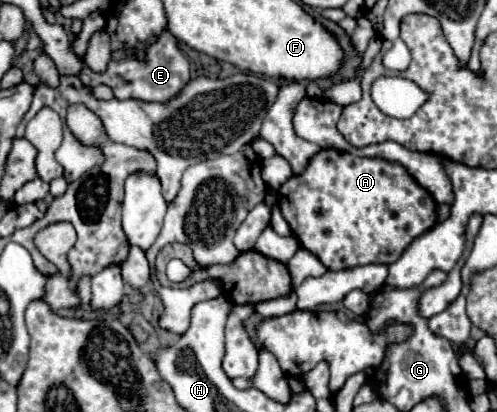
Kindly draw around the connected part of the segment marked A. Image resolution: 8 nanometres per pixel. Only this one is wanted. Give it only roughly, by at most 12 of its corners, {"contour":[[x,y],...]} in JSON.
{"contour":[[320,150],[278,190],[328,270],[388,266],[436,224],[404,166]]}

